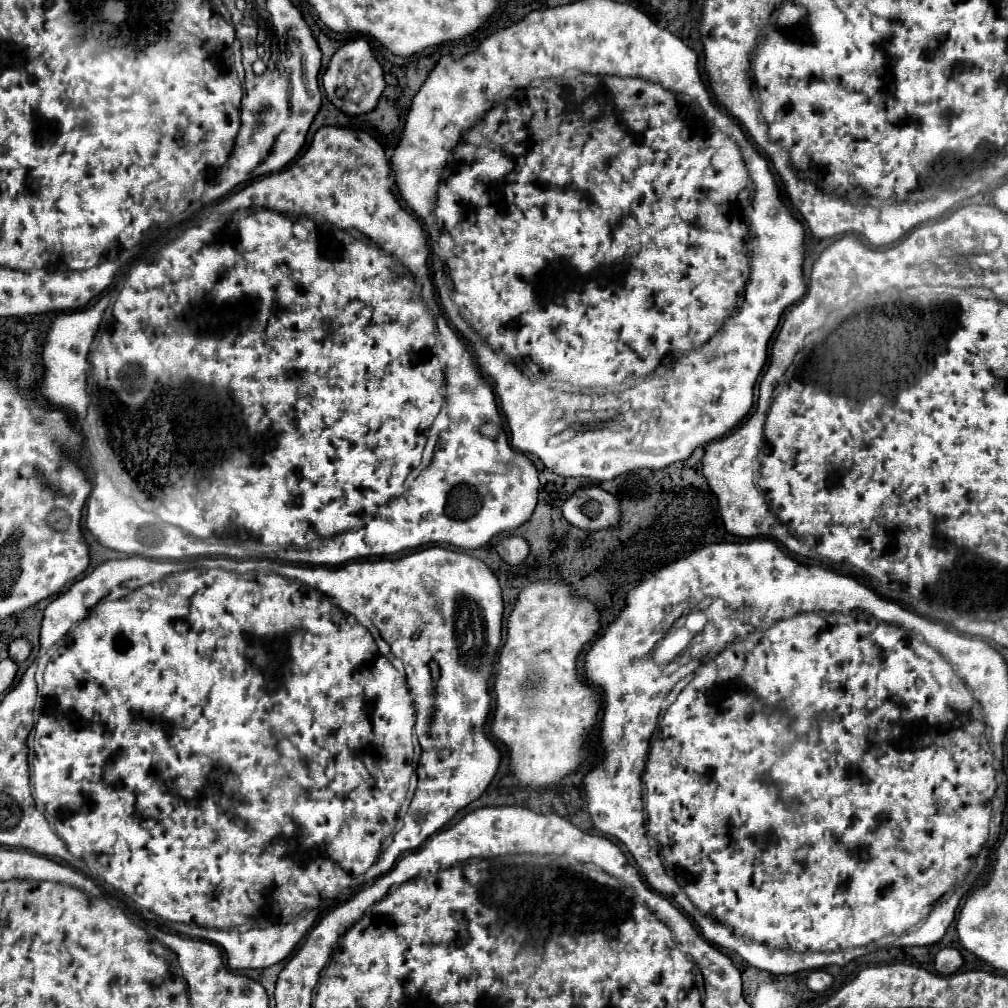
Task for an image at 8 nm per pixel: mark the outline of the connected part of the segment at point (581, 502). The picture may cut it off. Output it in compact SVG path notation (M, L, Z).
M598 486L576 490L562 510L564 518L582 530L604 530L620 522L620 500Z

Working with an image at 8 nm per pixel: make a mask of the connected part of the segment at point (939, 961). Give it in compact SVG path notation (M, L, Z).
M942 948L942 950L936 954L934 968L936 968L936 972L948 976L948 974L958 972L958 968L960 968L962 964L964 964L964 958L962 958L962 954L960 954L956 948Z

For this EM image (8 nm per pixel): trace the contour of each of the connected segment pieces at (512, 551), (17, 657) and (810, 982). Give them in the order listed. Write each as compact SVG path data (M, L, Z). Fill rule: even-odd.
M508 536L508 538L504 538L504 540L498 544L498 554L500 554L500 558L502 558L504 562L516 566L516 564L520 564L520 562L526 560L526 556L530 554L530 546L528 546L528 542L526 542L524 538L520 538L520 536Z
M18 638L10 644L10 660L14 660L16 664L24 662L28 656L30 656L30 644L26 640Z
M812 970L806 978L806 986L812 990L812 992L824 992L832 986L834 978L832 974L828 974L826 970Z

